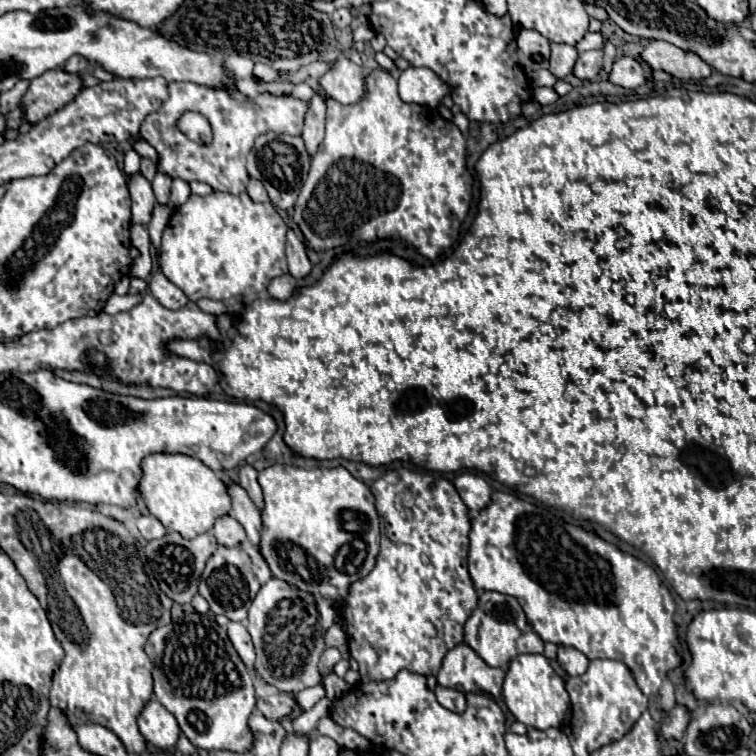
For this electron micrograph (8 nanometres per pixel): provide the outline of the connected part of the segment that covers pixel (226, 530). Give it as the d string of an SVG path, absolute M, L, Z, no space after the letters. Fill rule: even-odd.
M228 514L216 520L212 534L218 538L218 544L224 544L224 546L236 546L238 542L246 540L246 532L242 530L242 524Z

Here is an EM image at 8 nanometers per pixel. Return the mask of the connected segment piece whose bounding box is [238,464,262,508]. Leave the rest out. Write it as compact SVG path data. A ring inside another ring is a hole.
M250 464L240 466L240 472L238 472L240 486L250 494L250 498L254 500L254 504L256 504L258 508L262 508L262 488L260 488L256 476L258 476L258 472L256 472L254 466L250 466Z

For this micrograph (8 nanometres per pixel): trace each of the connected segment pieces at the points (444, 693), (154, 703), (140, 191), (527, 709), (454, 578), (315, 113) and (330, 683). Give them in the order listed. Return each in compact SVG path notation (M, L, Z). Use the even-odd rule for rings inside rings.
M436 684L436 696L440 700L442 706L446 706L448 710L454 710L454 712L462 712L466 708L466 698L462 692L456 692L456 690L448 690L448 688L442 688L440 684Z
M154 698L140 712L138 728L146 742L154 744L160 750L172 750L180 736L180 726L176 718Z
M142 174L130 178L130 196L132 196L132 222L148 226L156 206L156 198L150 182L146 182Z
M520 654L508 664L502 696L518 722L538 730L560 726L568 708L568 692L564 688L564 680L552 670L550 662L542 654Z
M406 468L388 470L372 482L370 492L374 494L374 504L382 525L376 566L368 576L356 580L348 588L348 596L338 602L344 618L342 628L350 642L350 654L360 664L360 676L364 682L394 678L404 668L436 676L446 652L462 642L464 622L478 602L478 592L474 590L472 578L466 570L470 532L468 508L446 478ZM422 556L428 556L430 562L426 564Z
M314 94L310 100L310 110L306 114L304 132L302 132L302 140L306 142L306 150L310 156L318 152L324 140L324 118L326 118L326 104L318 94Z
M328 672L322 676L322 686L326 688L326 698L330 702L338 700L340 696L344 696L350 690L350 686L346 686L346 682L342 678L338 678L334 672Z

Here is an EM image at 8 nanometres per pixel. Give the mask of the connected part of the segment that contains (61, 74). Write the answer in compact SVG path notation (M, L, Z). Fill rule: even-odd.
M48 70L46 74L30 80L28 90L20 98L20 108L26 122L36 124L50 116L66 102L70 102L82 88L78 74L66 74L64 70Z

